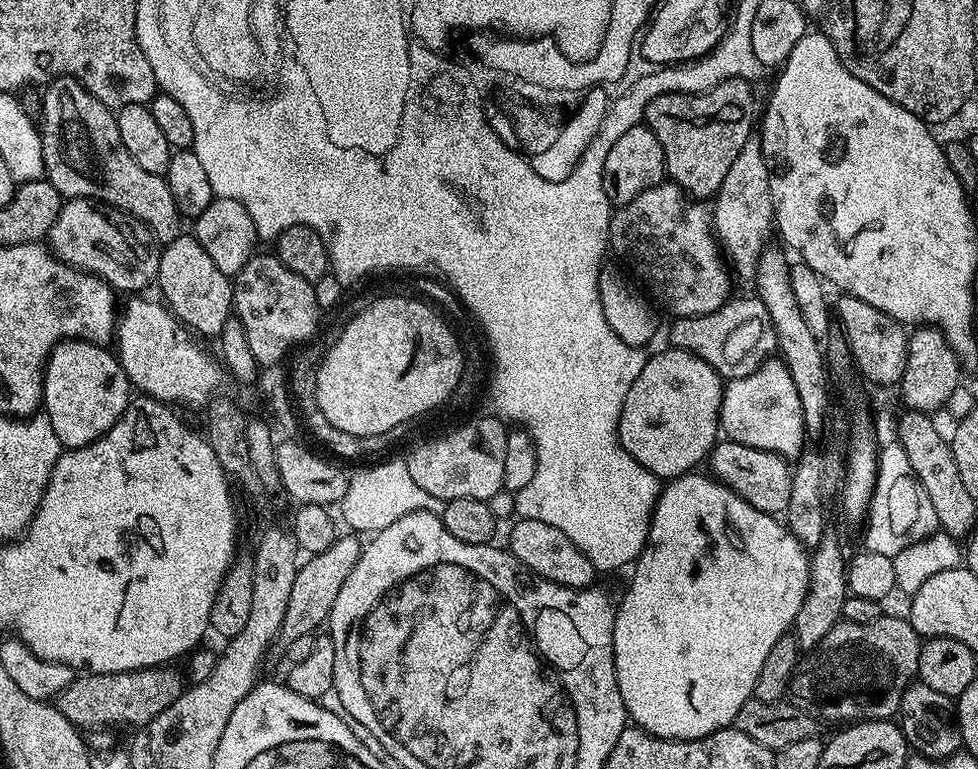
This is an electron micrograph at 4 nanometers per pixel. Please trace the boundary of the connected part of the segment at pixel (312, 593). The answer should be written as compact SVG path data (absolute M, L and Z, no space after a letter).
M356 534L337 535L335 542L330 546L330 550L309 555L303 561L294 574L294 586L290 590L290 603L286 605L286 618L283 626L280 627L278 637L279 643L292 644L295 640L303 638L307 632L315 633L323 629L328 623L328 616L334 610L334 601L338 599L338 594L342 590L342 582L350 578L350 570L358 562L362 551L362 540Z

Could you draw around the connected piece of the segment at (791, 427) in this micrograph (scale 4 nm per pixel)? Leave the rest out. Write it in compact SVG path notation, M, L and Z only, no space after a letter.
M770 358L758 370L754 370L754 374L725 383L724 397L720 403L720 431L729 440L785 458L799 457L805 451L802 401L783 359Z

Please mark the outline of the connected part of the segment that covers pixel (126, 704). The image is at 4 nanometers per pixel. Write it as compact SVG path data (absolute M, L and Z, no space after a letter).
M161 666L158 668L139 668L133 672L94 672L91 674L77 675L75 680L62 690L56 697L54 703L69 722L81 730L108 730L111 724L136 724L143 726L149 724L166 706L170 706L177 700L186 687L186 680L183 675L175 672L175 667Z

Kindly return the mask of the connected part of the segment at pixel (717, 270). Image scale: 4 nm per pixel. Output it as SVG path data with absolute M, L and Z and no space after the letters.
M658 183L650 190L638 194L638 198L619 205L612 213L612 221L608 227L608 243L611 251L616 251L636 271L637 278L652 291L651 299L657 305L660 303L666 311L673 312L673 317L710 314L733 295L733 277L716 243L709 205L689 196L676 184Z

